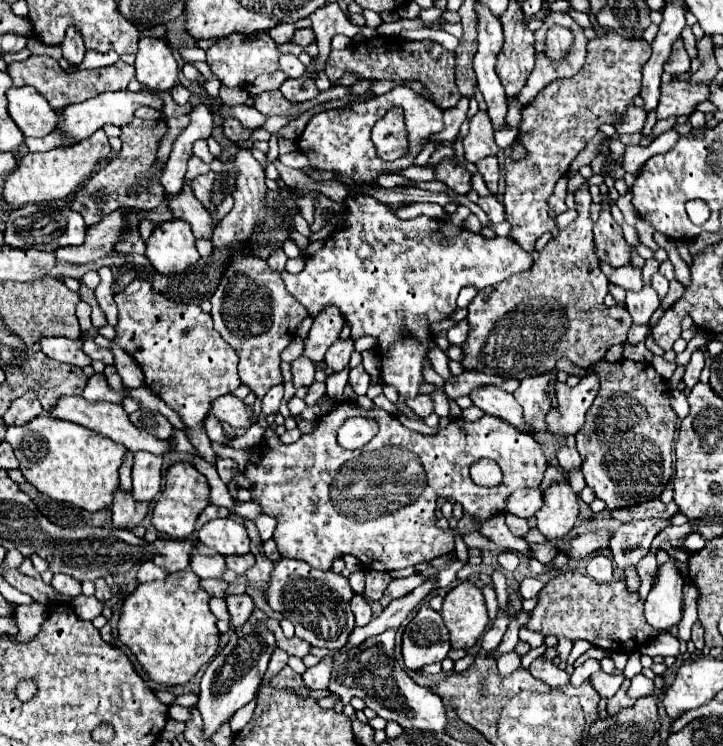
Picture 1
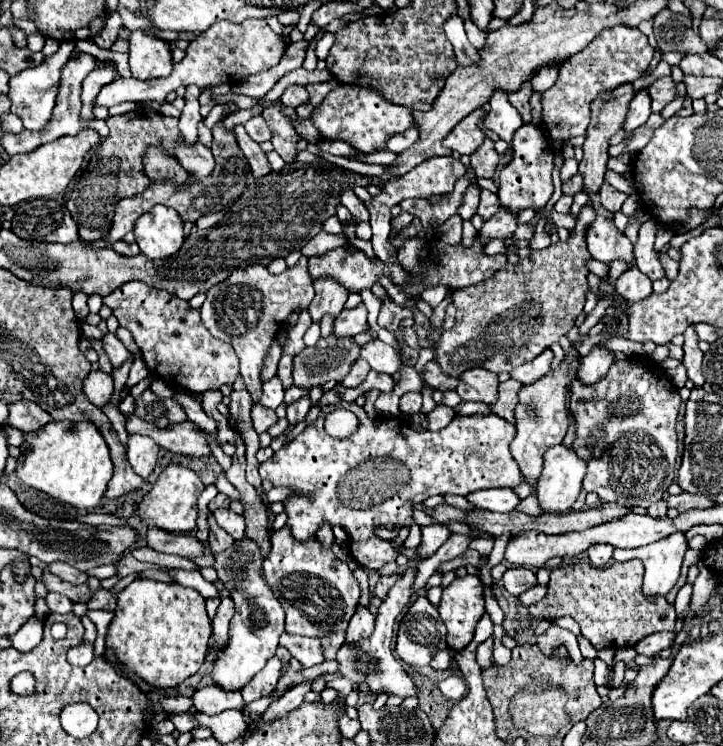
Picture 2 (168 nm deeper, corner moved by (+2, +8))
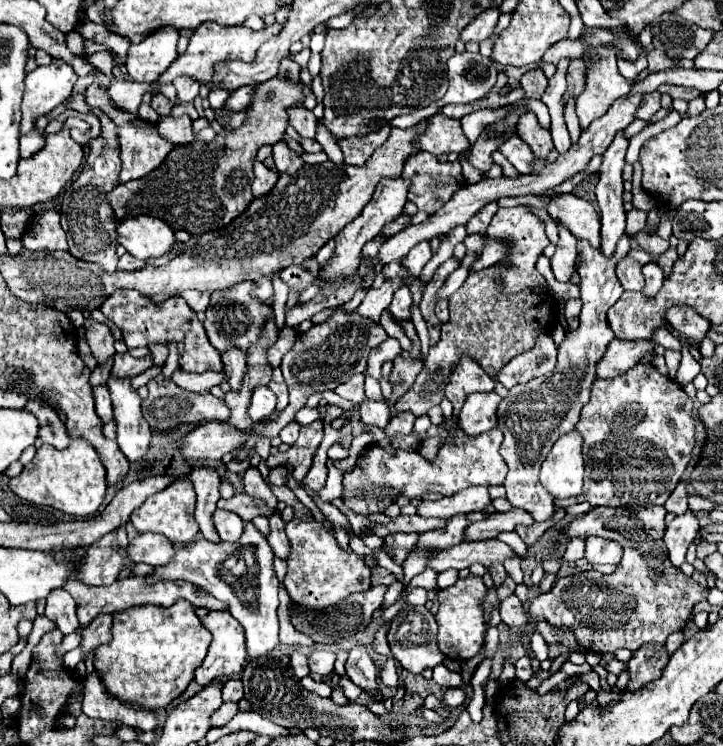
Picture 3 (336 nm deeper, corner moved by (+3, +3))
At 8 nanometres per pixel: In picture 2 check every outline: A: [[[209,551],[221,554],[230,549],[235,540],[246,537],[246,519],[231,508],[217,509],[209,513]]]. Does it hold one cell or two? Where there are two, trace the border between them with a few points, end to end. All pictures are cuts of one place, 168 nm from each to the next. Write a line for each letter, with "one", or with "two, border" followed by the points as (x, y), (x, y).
A: two, border (212, 512), (211, 514), (216, 524), (234, 540)

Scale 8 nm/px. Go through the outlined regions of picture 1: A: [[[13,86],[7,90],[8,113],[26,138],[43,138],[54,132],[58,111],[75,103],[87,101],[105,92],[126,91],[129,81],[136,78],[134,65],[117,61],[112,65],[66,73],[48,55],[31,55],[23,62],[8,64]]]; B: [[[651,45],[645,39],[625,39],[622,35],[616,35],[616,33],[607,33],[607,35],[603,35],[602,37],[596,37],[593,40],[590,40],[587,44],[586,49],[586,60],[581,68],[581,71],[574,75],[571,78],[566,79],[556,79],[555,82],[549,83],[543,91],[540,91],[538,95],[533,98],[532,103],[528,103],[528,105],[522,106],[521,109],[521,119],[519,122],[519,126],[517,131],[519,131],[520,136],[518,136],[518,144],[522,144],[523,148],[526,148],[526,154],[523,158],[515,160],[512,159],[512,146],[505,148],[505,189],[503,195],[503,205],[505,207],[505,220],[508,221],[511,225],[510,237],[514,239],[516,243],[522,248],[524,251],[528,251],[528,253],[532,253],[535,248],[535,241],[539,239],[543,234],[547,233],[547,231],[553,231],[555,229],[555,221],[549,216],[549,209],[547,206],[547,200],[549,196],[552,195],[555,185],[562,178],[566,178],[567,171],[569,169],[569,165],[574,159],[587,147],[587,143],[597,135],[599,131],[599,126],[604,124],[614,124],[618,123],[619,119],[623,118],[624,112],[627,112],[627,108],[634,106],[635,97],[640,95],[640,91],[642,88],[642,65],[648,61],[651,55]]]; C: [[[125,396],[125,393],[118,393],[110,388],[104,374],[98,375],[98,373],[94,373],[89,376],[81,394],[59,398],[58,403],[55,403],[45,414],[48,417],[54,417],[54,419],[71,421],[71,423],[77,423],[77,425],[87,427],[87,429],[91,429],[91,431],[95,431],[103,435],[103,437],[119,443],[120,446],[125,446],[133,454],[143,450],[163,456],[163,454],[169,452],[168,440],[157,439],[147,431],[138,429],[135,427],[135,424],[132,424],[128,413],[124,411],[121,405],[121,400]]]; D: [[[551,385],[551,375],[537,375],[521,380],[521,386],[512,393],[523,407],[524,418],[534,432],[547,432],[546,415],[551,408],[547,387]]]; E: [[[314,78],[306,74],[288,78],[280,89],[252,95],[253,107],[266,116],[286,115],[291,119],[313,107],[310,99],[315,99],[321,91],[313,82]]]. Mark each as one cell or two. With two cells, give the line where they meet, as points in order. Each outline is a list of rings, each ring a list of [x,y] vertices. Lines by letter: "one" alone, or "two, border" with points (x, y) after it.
A: two, border (13, 86), (27, 84), (33, 86), (57, 112)
B: one
C: two, border (79, 394), (91, 401), (120, 402)
D: one
E: two, border (280, 89), (280, 93), (288, 100), (293, 102), (308, 101)

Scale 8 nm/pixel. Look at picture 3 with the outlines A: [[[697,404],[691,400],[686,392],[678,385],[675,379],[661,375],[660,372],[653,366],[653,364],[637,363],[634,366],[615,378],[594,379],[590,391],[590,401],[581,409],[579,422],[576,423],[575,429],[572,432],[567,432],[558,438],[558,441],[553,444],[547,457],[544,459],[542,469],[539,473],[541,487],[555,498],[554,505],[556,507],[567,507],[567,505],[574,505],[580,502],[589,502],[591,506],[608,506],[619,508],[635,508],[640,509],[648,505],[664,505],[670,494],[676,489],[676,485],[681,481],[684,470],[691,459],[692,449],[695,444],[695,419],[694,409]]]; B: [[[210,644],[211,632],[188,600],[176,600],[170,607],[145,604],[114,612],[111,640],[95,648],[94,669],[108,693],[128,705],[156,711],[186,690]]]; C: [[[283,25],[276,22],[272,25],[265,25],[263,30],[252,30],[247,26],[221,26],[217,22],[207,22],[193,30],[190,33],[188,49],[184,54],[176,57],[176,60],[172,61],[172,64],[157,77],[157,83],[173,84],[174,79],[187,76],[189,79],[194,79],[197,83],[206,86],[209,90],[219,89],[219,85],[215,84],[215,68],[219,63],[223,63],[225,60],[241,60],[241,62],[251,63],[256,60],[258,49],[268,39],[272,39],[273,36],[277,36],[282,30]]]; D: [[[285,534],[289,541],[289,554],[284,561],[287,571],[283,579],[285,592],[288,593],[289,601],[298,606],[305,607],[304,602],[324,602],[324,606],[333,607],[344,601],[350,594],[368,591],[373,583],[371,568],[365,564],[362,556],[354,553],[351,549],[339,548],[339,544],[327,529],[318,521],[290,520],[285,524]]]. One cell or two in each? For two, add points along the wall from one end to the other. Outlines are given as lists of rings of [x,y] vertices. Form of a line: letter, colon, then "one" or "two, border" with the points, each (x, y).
A: two, border (575, 428), (582, 440), (581, 455), (584, 465), (582, 490), (572, 498), (555, 501)
B: one
C: one
D: one

